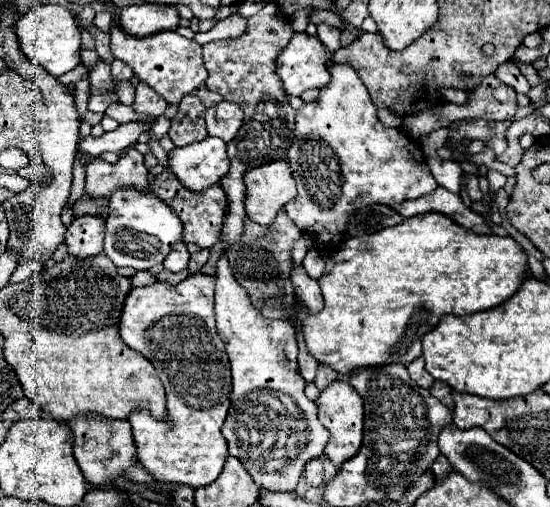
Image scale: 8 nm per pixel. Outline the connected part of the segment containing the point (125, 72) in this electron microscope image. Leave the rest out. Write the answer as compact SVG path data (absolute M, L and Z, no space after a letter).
M115 59L115 61L111 63L111 73L113 73L113 81L115 81L115 83L119 83L119 81L129 81L129 79L133 77L133 71L131 71L127 65L123 65L119 59Z

